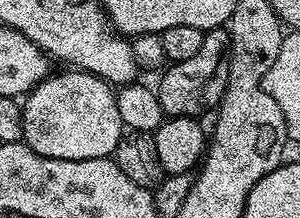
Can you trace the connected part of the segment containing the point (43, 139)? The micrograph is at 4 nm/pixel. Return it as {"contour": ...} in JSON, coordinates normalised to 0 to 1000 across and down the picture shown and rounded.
{"contour":[[[213,317],[203,344],[163,339],[133,385],[93,422],[73,472],[80,518],[80,633],[113,702],[140,720],[180,720],[183,729],[357,729],[383,697],[400,661],[420,587],[407,537],[393,537],[393,482],[387,477],[387,417],[377,385],[297,326]]]}

